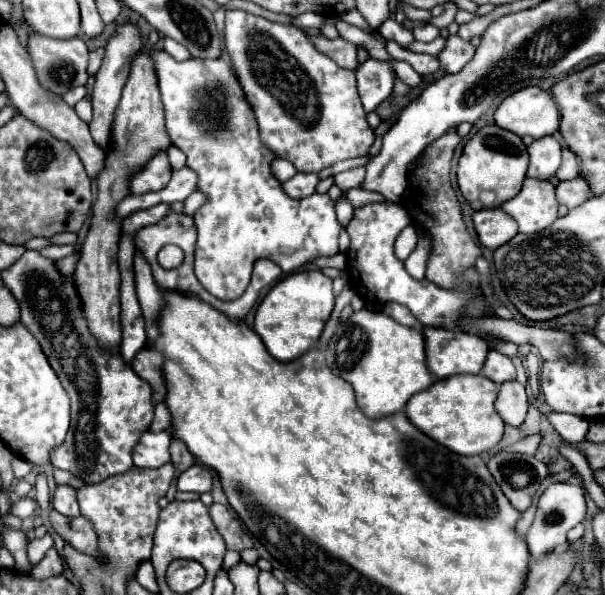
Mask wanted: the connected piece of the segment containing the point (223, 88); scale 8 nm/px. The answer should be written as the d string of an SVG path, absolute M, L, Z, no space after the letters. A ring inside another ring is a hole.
M154 48L150 50L150 54L156 66L162 104L166 110L166 128L172 144L184 150L184 154L188 156L186 166L196 170L200 178L200 190L208 194L208 202L204 204L204 208L194 214L194 222L198 228L194 270L202 286L220 300L234 300L244 294L250 282L252 264L258 258L268 258L276 262L286 274L290 274L316 256L338 254L338 236L342 232L342 226L336 220L334 202L326 194L312 194L304 200L294 200L284 194L280 182L270 170L274 156L260 142L254 112L244 100L244 92L230 66L222 58L190 58L184 62L176 62L166 52L156 52Z

